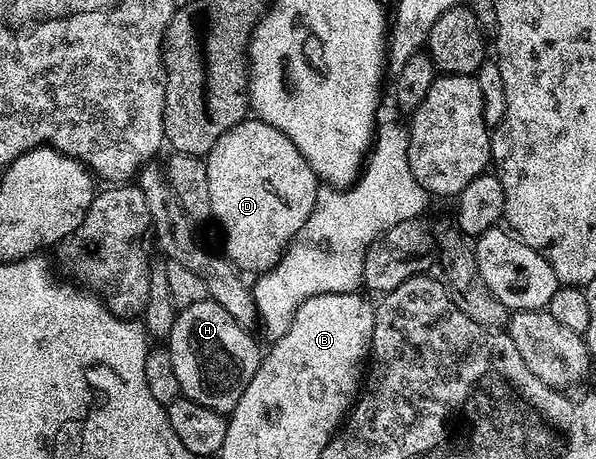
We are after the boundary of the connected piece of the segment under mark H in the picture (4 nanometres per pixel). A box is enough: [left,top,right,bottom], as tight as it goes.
[166,298,262,413]

